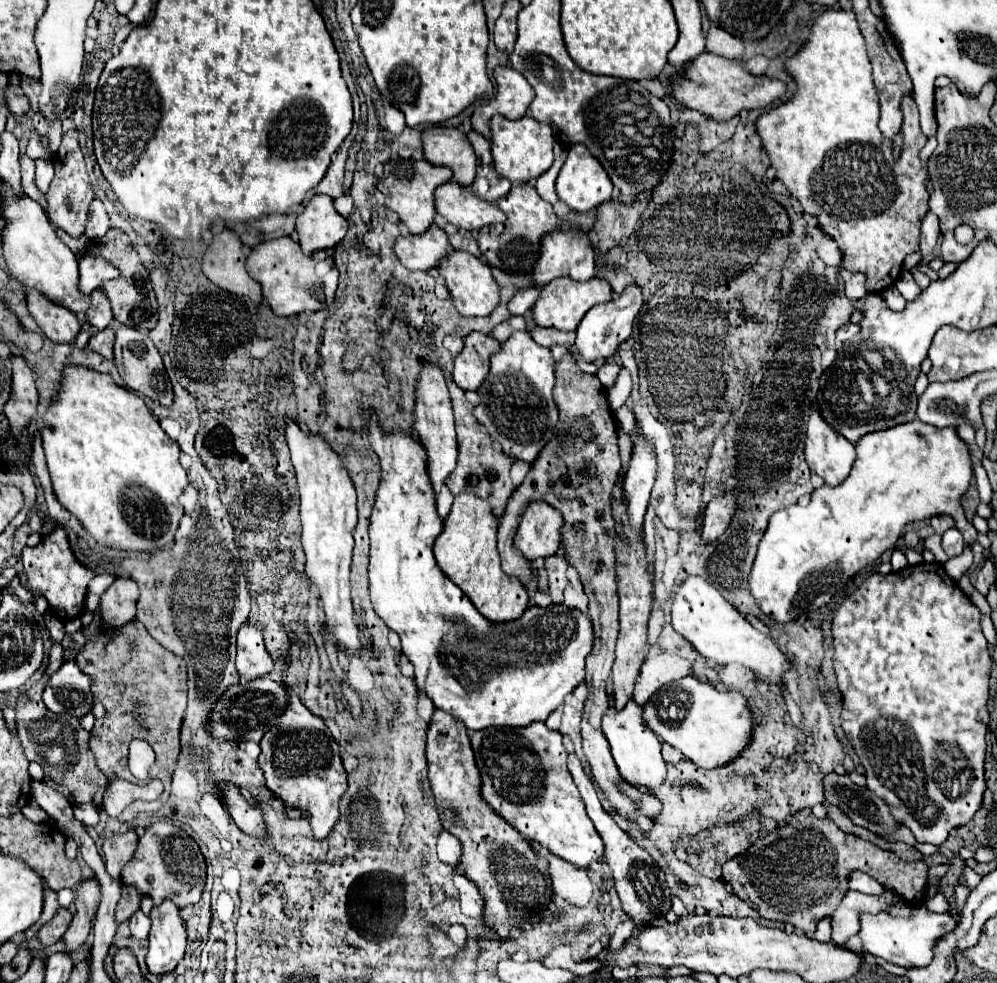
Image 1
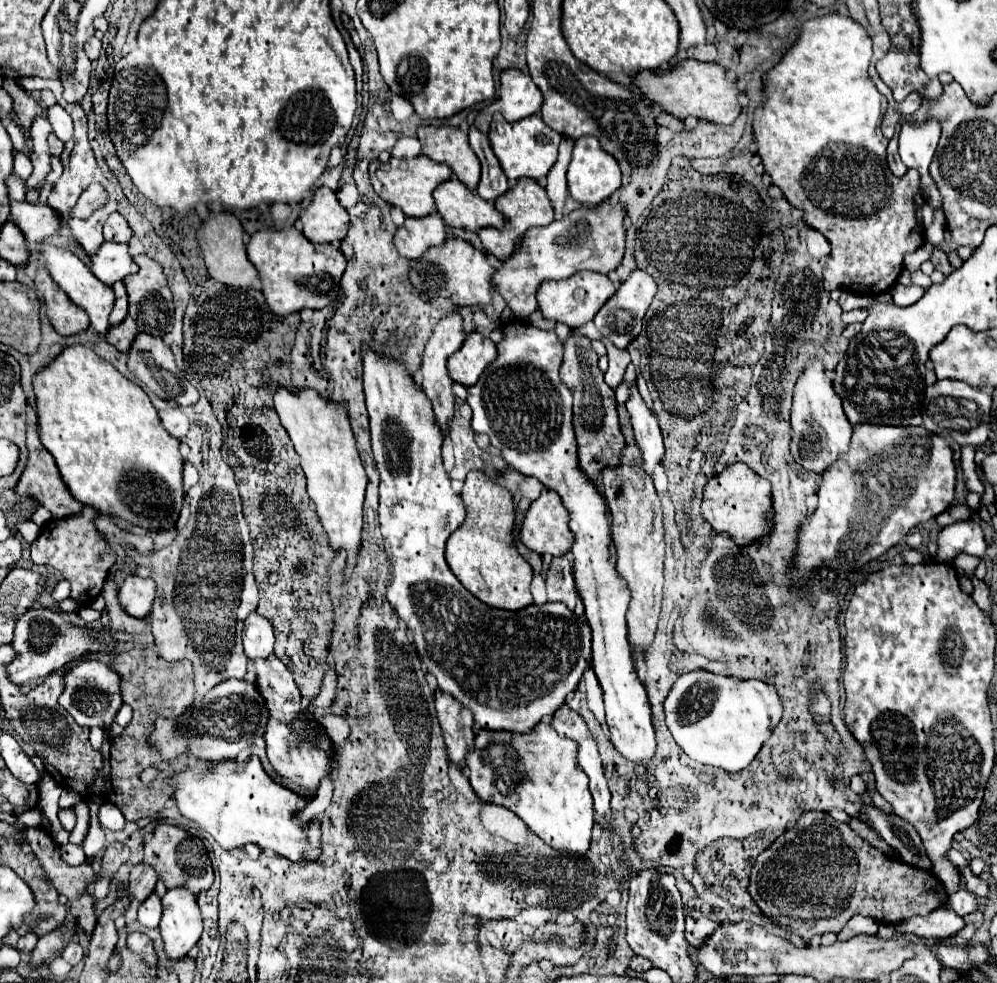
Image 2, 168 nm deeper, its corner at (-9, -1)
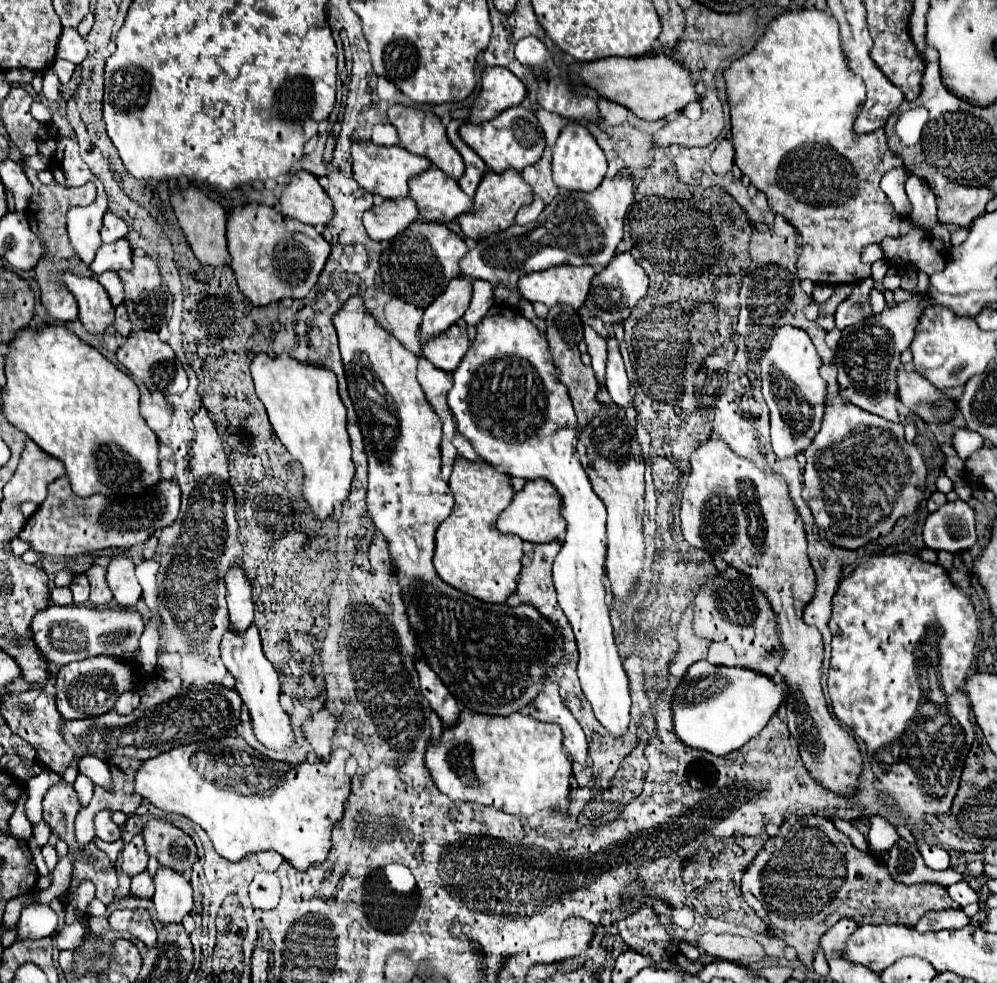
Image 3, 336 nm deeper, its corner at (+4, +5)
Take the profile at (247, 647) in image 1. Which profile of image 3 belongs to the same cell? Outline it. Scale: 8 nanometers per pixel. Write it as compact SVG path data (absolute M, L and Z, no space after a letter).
M234 565L226 575L226 601L230 611L230 627L234 633L246 633L254 621L254 605L250 599L250 581L240 565Z

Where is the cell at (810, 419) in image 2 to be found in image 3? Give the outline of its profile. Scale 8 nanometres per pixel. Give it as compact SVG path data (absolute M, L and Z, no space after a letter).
M784 325L776 331L762 363L762 393L770 409L772 449L778 459L798 457L810 447L826 411L826 381L820 377L820 355L816 353L806 331Z

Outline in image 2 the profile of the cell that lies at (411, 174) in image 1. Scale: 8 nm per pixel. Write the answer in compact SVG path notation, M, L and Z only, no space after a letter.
M419 155L413 159L391 157L387 163L373 159L369 163L369 175L371 175L371 183L373 183L375 193L383 201L387 201L389 205L401 207L407 217L421 217L421 215L429 215L435 209L431 193L439 183L443 183L451 177L451 169L445 163L435 163L435 161L427 159L425 155Z

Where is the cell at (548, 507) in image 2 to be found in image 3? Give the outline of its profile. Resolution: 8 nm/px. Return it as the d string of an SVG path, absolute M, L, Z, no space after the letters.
M536 479L536 481L528 481L524 485L524 489L520 493L514 495L512 503L506 507L506 511L502 511L502 515L498 517L498 531L500 533L512 533L518 535L522 541L540 545L540 543L552 543L558 541L562 537L562 533L566 531L566 521L560 517L560 495L556 493L554 485L550 485L548 481Z

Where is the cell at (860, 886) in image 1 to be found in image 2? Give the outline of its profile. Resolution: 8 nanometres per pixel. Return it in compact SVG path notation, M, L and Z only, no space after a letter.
M941 907L935 909L931 915L913 916L905 919L903 923L897 923L897 931L911 931L919 937L927 939L949 939L957 935L965 927L963 917L959 917L953 909Z

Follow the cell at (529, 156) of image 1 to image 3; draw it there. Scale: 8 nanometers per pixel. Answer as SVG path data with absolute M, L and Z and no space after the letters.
M520 105L506 109L502 115L494 117L486 123L480 123L480 125L464 123L458 133L466 141L466 145L470 145L484 159L484 163L496 173L502 173L506 169L522 171L524 167L534 165L540 159L544 145L546 145L538 119L534 117L532 111L528 111Z

